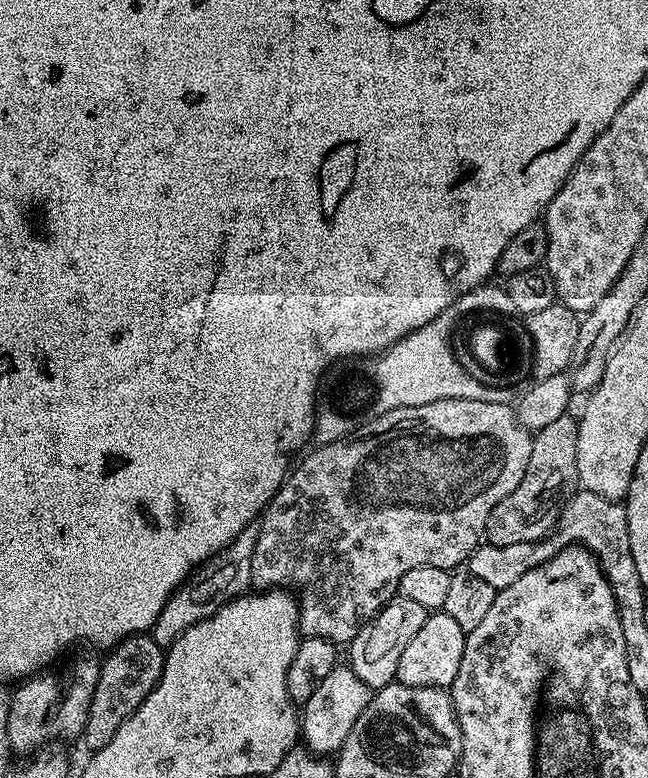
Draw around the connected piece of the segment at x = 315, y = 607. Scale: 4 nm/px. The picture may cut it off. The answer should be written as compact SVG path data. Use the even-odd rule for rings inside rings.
M439 400L426 406L395 408L386 414L372 418L369 424L361 423L356 431L338 441L320 444L300 465L291 469L290 475L268 504L258 524L254 558L252 559L252 584L260 590L291 590L298 594L300 605L300 631L305 637L318 636L340 646L351 642L360 629L399 593L402 574L414 570L414 566L433 564L439 568L456 570L480 547L485 539L486 518L490 510L522 482L526 466L530 462L533 433L520 424L515 411L508 404L478 402L477 400Z

